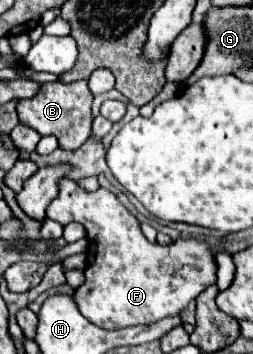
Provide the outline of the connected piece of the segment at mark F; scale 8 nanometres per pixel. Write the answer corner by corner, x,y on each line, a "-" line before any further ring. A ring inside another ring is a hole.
63,178
59,182
59,194
47,208
47,218
69,224
79,222
87,230
87,268
85,268
85,284
75,290
75,302
85,318
105,330
119,330
137,324
153,324
167,316
179,316
179,312
205,290
207,284
215,284
215,260
213,252
207,244
199,240
175,240
171,246
159,246
157,242
151,244
143,232
137,218
117,200
117,196
105,188
95,192
85,192
77,186
77,182

